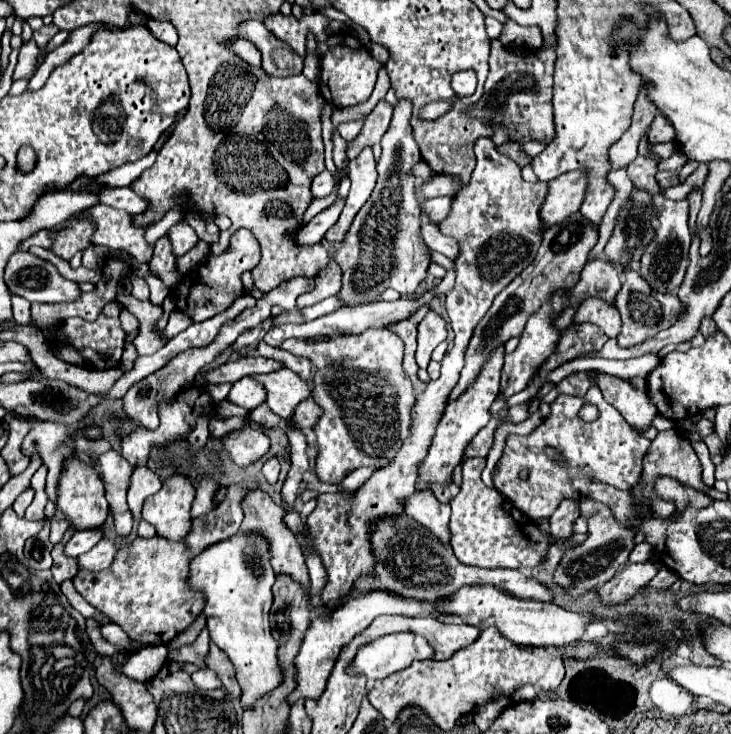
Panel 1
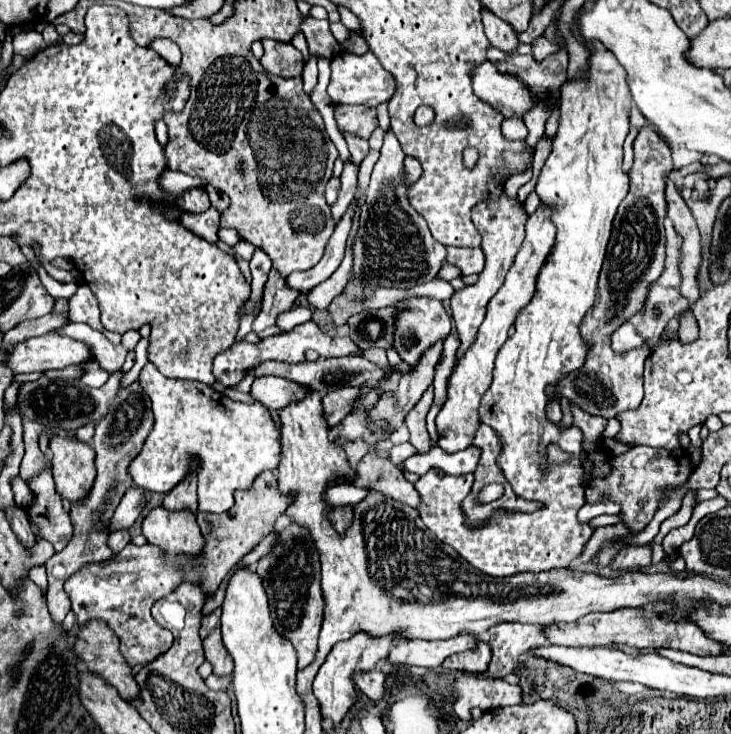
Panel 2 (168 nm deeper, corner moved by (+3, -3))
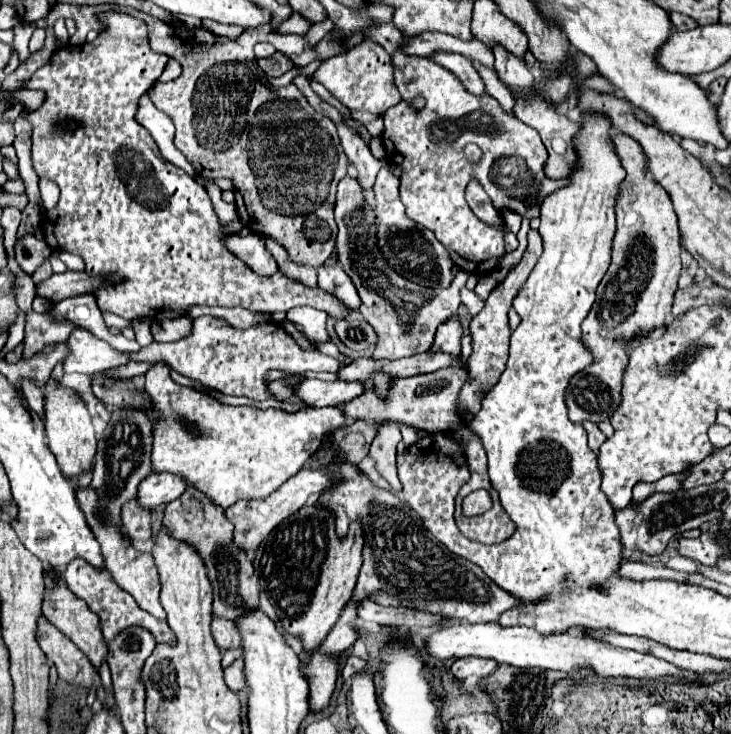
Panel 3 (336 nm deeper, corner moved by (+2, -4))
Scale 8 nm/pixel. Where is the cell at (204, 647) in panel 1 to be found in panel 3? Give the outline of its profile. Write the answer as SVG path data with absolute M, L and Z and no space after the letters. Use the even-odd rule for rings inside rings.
M187 490L181 498L165 506L163 528L169 532L169 536L191 544L205 562L215 594L213 600L215 616L235 620L237 616L251 612L251 608L259 608L261 586L255 568L247 558L247 552L237 552L237 548L233 548L233 524L229 524L223 508L217 508L213 500L209 500L203 492Z

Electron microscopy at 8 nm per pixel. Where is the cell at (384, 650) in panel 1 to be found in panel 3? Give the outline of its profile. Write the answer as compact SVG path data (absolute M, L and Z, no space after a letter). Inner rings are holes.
M495 622L495 624L451 624L451 626L437 628L425 640L427 640L429 654L439 660L463 658L463 656L483 656L483 658L493 658L497 664L511 664L517 668L543 668L543 670L571 672L571 670L587 666L587 668L593 668L601 678L617 678L617 676L649 678L649 680L659 680L665 676L695 678L695 672L681 670L681 668L677 668L665 660L653 658L649 654L615 648L603 640L583 636L583 634L571 634L571 632L545 636L545 634L539 634L537 630L525 628L525 626L503 628L499 622Z

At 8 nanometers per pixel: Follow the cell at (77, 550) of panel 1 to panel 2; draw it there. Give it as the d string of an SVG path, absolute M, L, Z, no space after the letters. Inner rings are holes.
M130 487L130 489L126 491L126 495L122 497L120 505L116 507L114 515L112 515L112 523L110 523L108 533L128 529L128 527L136 521L136 517L140 515L142 507L144 507L144 495L142 495L142 489Z

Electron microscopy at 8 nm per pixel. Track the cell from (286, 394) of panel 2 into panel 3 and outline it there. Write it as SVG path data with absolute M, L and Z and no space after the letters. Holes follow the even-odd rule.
M303 380L299 386L295 386L295 394L307 402L309 406L321 408L321 406L339 406L345 404L357 396L361 396L367 390L365 382L321 382L321 380Z

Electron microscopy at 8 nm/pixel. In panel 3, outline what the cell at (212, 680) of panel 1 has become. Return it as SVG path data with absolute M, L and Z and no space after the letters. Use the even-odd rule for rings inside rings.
M237 658L231 666L225 668L225 682L233 692L239 692L239 690L247 688L245 676L243 676L243 658Z

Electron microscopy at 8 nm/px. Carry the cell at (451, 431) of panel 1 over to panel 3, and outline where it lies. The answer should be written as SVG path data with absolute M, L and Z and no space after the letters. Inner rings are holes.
M531 230L529 232L529 246L527 246L527 252L523 256L523 260L507 274L507 278L491 292L491 296L487 298L485 302L485 308L473 316L471 320L471 336L473 336L473 354L469 356L469 362L467 362L467 370L469 370L469 382L461 388L461 408L465 412L469 412L469 418L465 418L467 422L471 422L471 418L475 416L475 412L481 408L481 396L487 390L491 390L501 372L505 370L505 364L507 364L507 358L509 358L509 336L511 336L511 328L509 328L509 320L507 320L507 312L511 308L511 302L513 298L517 296L517 288L521 288L527 280L527 276L531 274L535 262L539 260L541 256L541 248L543 248L543 242L541 242L541 236L539 232Z

